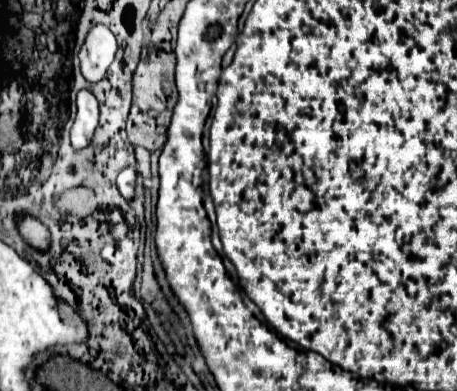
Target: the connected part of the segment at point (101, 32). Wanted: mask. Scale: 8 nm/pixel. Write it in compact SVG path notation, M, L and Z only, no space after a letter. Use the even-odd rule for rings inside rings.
M94 25L86 39L84 45L80 49L80 67L82 67L82 75L88 81L100 81L106 73L106 69L110 67L110 63L114 61L116 55L116 37L110 31L110 27L106 25Z

